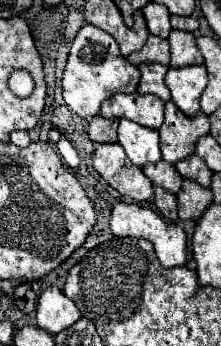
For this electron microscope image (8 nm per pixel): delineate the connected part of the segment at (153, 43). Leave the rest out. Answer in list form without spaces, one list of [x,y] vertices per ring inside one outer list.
[[[148,36],[146,44],[142,46],[142,50],[130,54],[126,58],[130,64],[140,66],[144,62],[158,62],[164,66],[170,66],[170,48],[168,48],[168,40],[162,40],[158,36]]]

